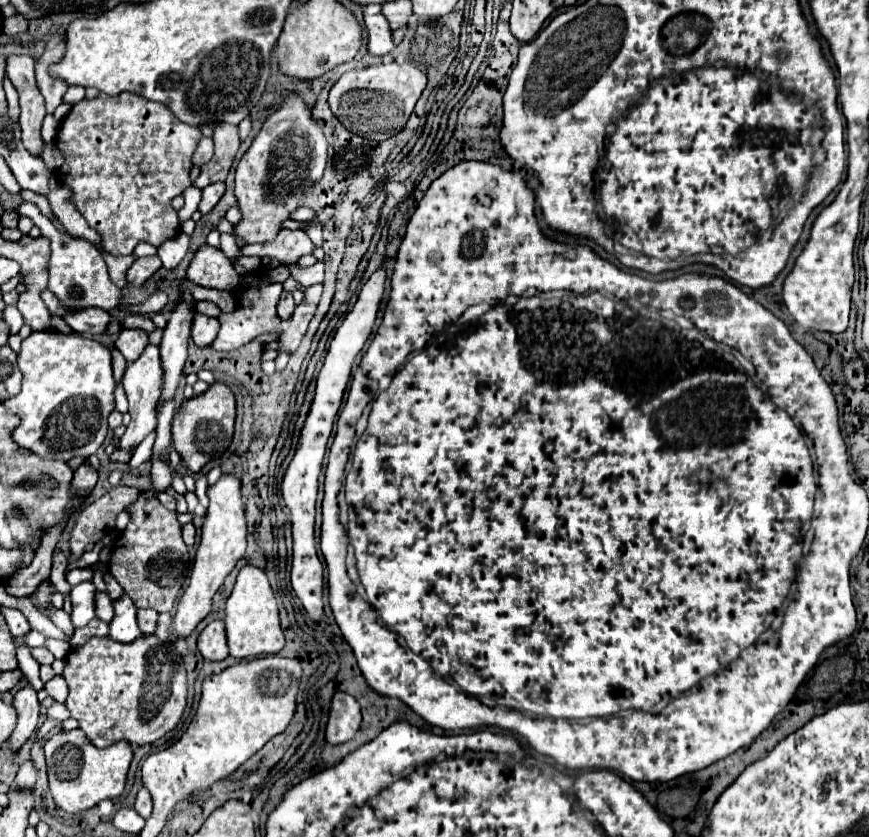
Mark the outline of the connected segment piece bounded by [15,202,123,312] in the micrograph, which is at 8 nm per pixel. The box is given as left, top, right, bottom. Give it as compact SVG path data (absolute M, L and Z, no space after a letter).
M21 204L15 208L21 216L29 216L35 226L41 230L43 236L49 238L51 242L51 260L49 260L49 284L47 290L61 302L61 306L69 312L79 312L85 308L103 308L103 310L113 310L119 302L121 302L121 288L115 286L107 274L107 266L105 260L101 258L99 250L81 238L69 236L65 232L59 232L41 212L35 204Z

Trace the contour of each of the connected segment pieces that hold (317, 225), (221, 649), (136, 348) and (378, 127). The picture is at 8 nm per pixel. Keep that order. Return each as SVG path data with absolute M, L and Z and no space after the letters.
M317 218L305 222L305 232L315 242L315 246L321 246L321 242L323 242L323 238L321 238L321 222Z
M215 620L207 624L207 628L201 632L197 642L201 654L205 660L225 660L229 656L227 648L227 636L225 636L225 624L223 620Z
M121 330L119 334L119 340L117 340L117 350L125 356L127 362L135 362L143 350L147 348L149 340L147 340L147 332L143 330Z
M379 64L343 74L329 92L329 106L337 120L353 134L367 140L387 140L401 132L427 86L427 74L417 64Z

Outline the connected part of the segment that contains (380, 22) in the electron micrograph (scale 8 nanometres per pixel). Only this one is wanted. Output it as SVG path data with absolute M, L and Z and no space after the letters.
M365 14L365 28L367 28L367 34L369 34L367 48L369 48L371 54L383 56L383 54L387 54L395 48L393 32L391 32L389 22L383 14L377 14L377 16Z

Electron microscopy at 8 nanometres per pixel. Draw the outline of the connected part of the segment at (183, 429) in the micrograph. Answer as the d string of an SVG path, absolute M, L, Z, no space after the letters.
M211 384L211 388L203 396L195 396L187 400L179 412L173 418L171 434L173 434L173 448L183 458L185 466L197 474L209 460L213 460L213 454L223 454L235 432L235 394L227 384Z

